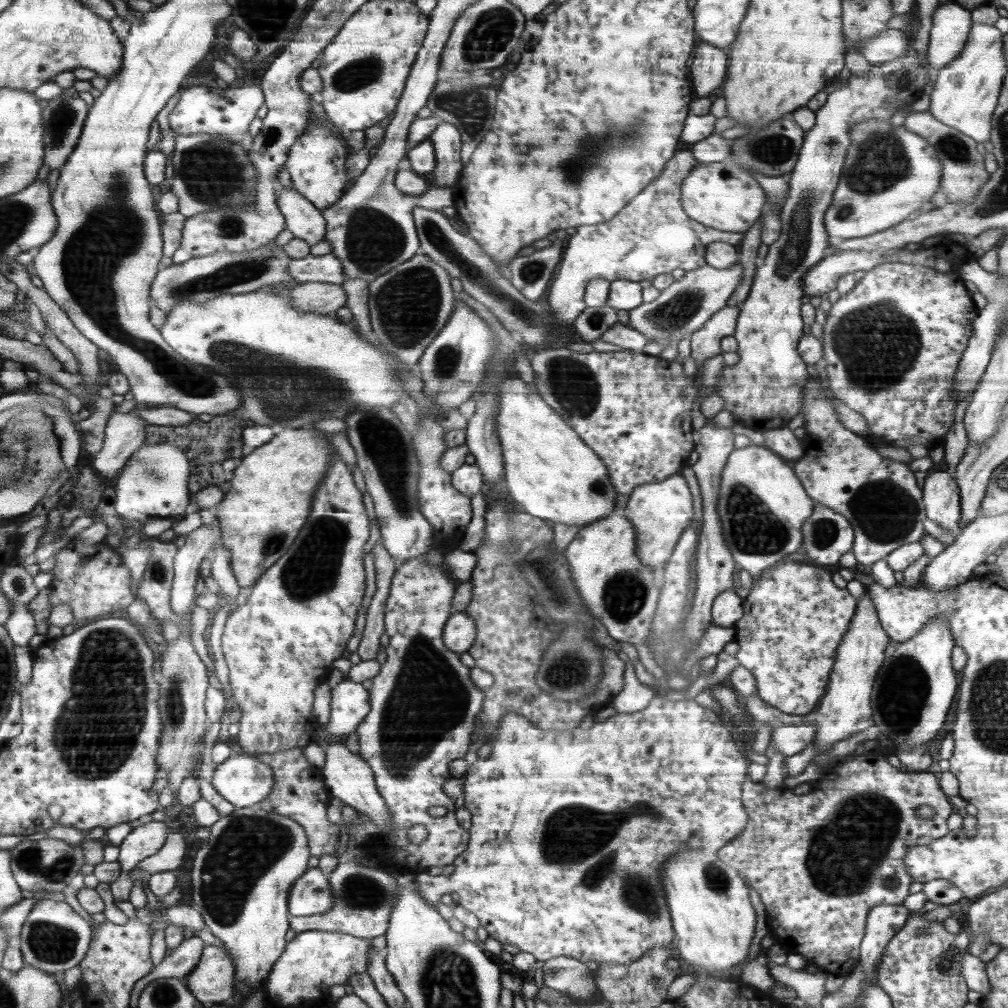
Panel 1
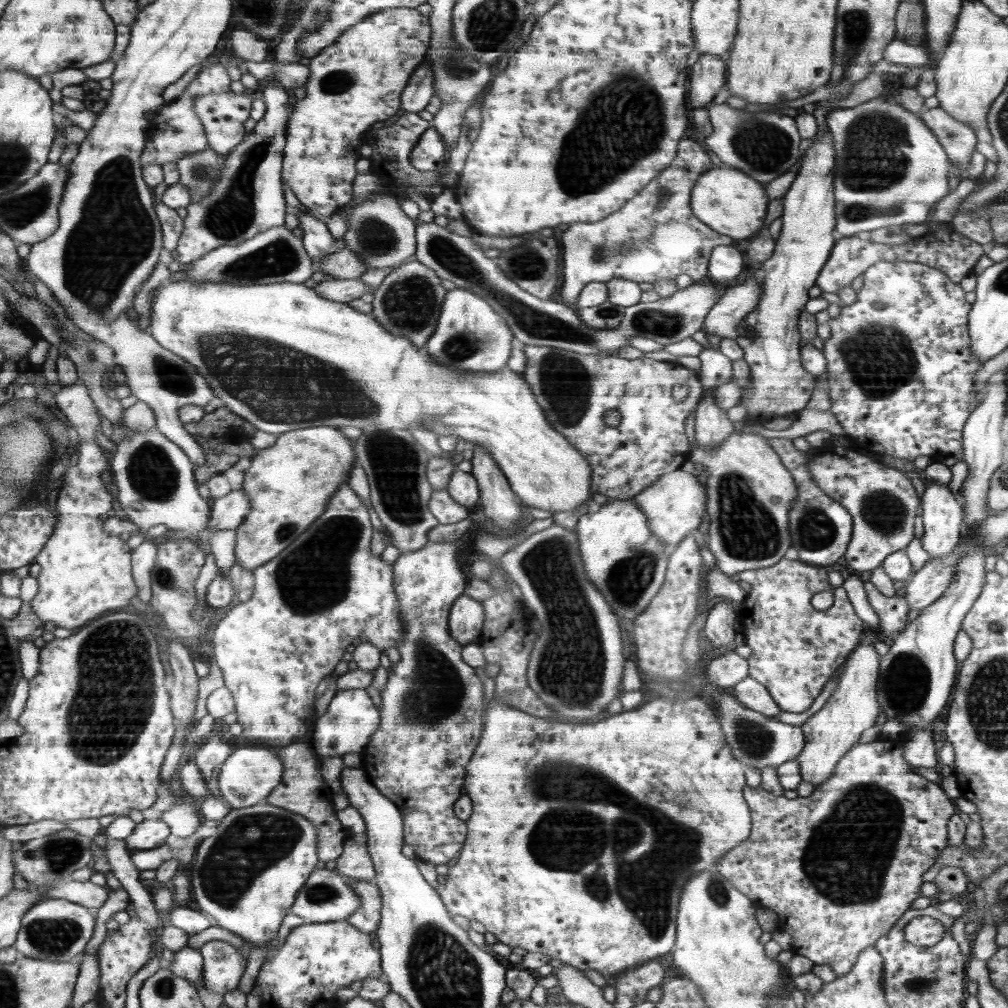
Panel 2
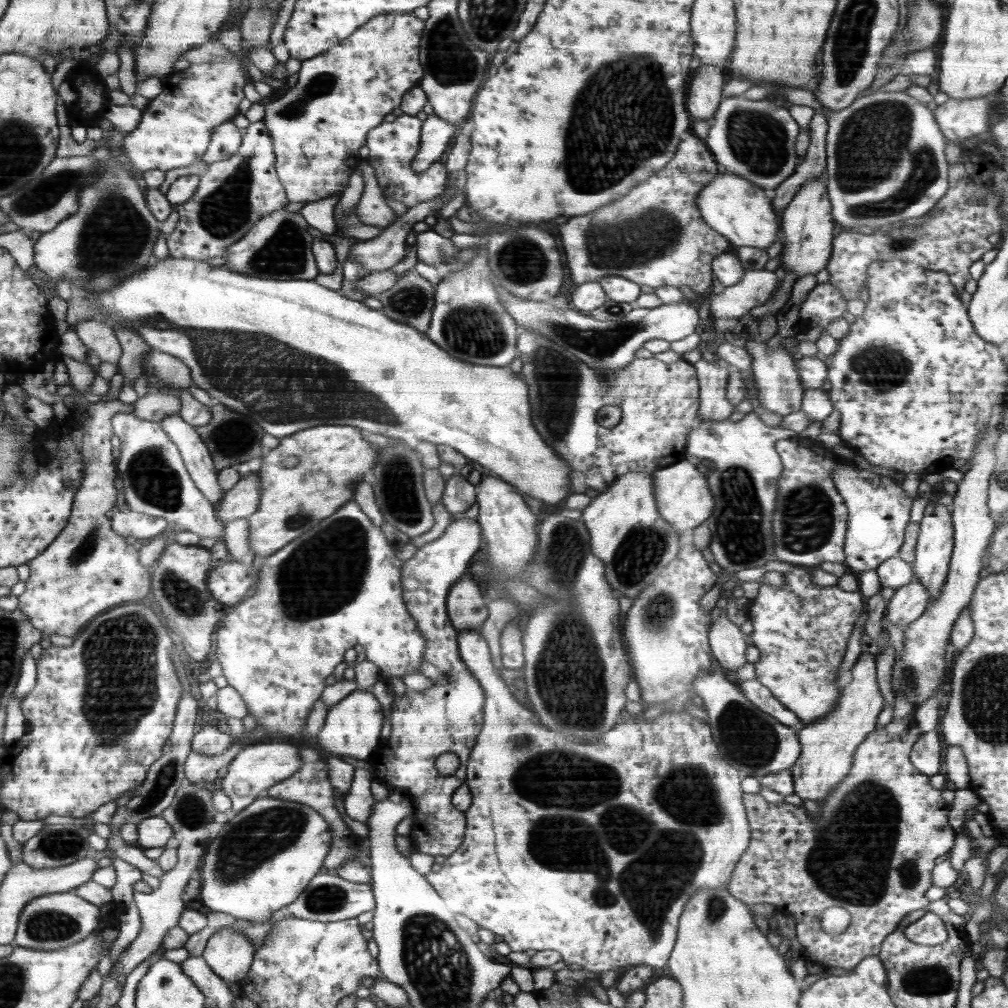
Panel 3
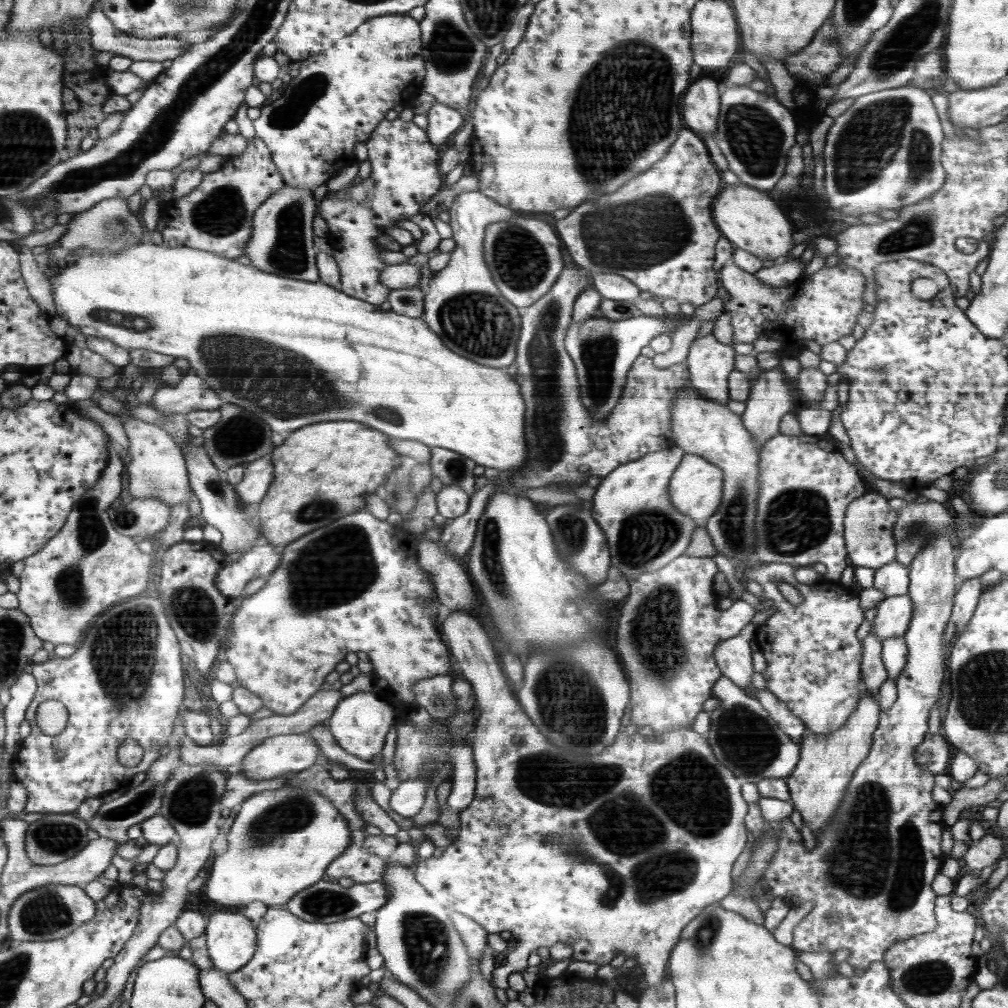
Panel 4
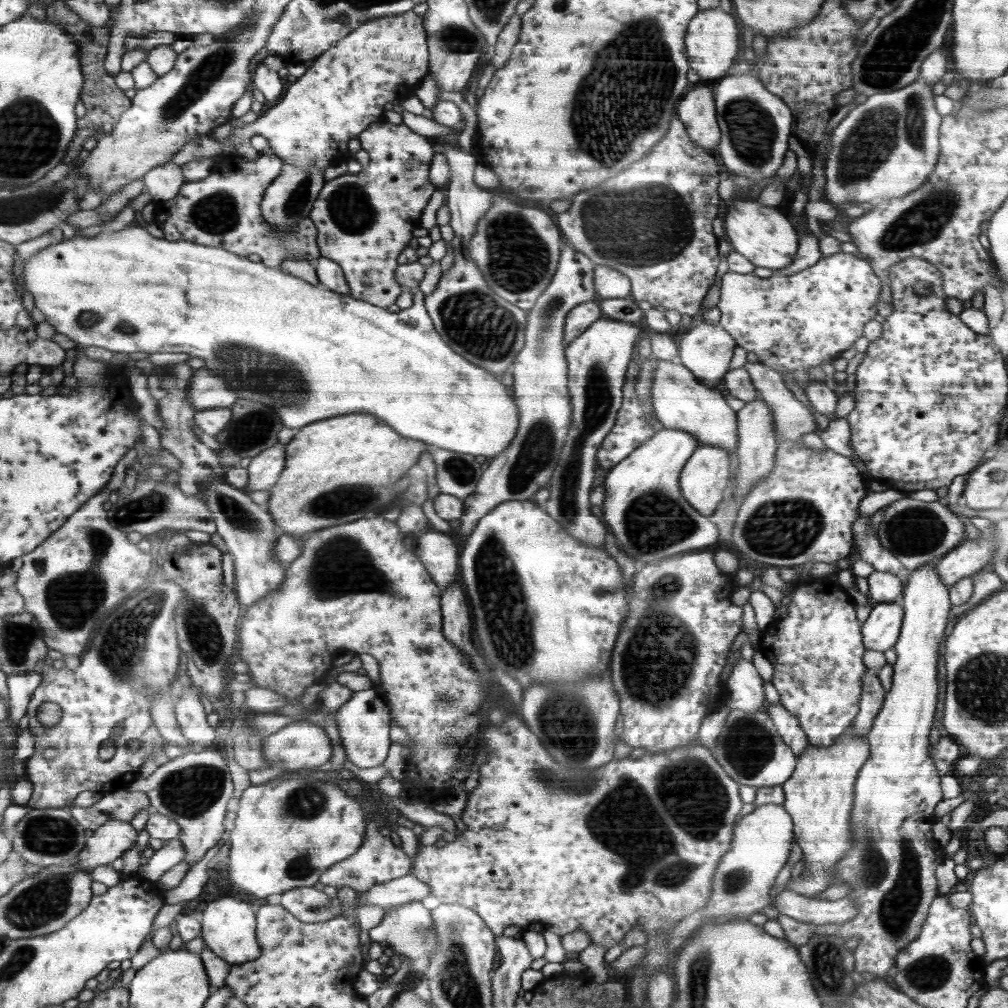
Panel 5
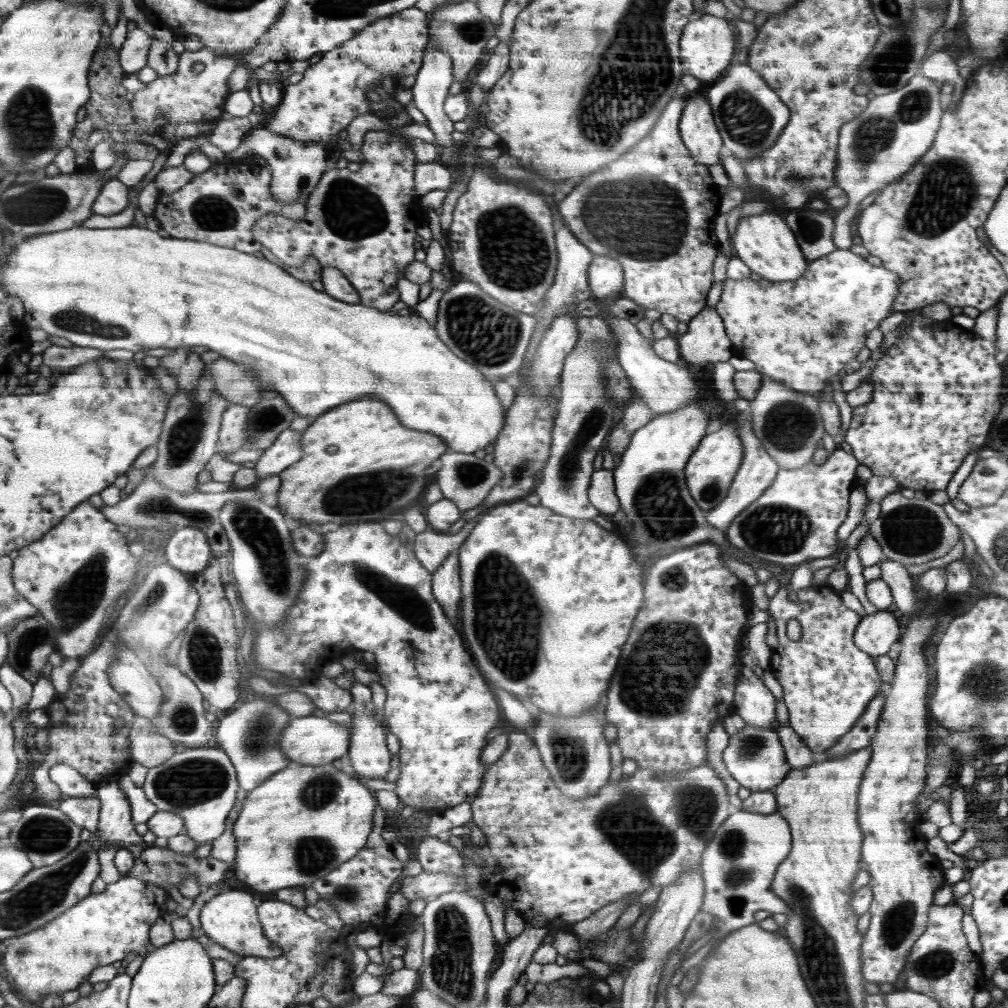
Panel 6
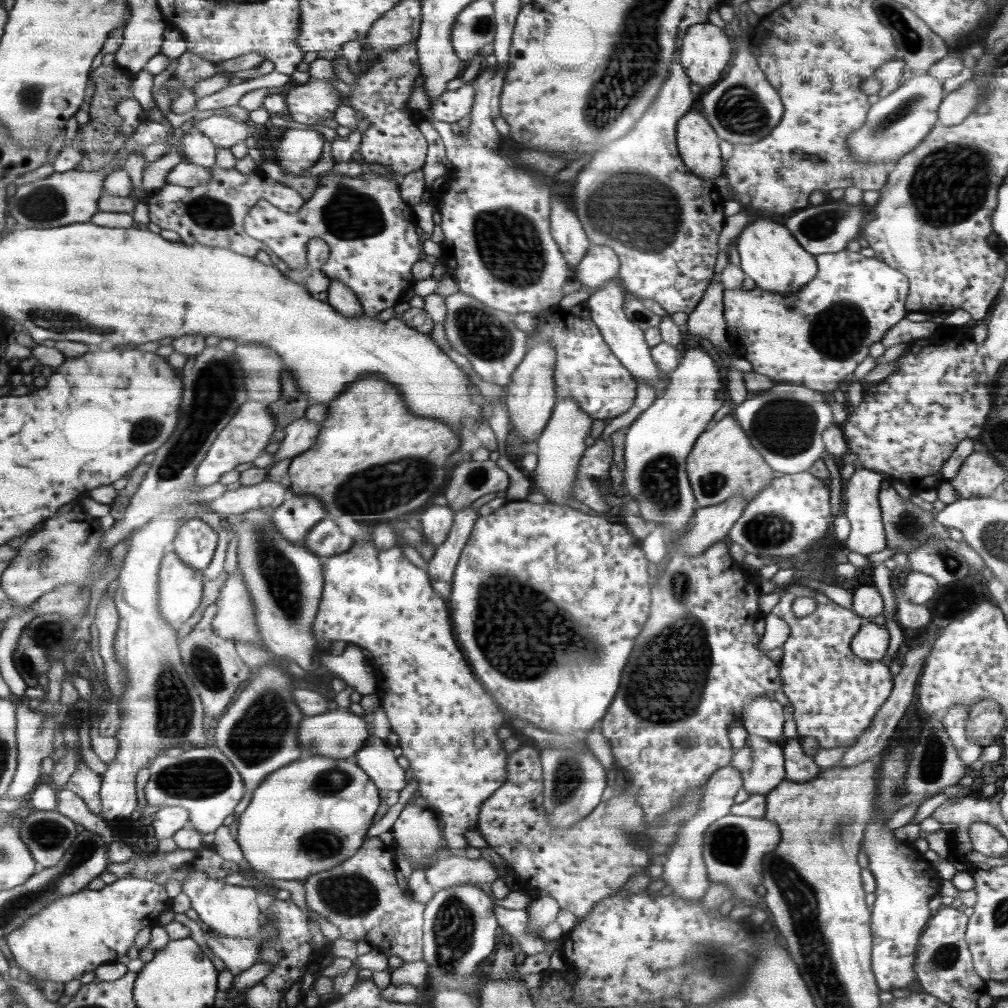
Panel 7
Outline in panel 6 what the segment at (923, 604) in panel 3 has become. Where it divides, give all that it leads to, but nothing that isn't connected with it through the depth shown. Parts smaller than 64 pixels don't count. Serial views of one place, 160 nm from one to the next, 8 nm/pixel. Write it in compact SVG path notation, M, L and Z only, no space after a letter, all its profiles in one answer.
M884 609L866 618L857 627L853 636L854 645L870 656L888 655L891 648L898 643L900 627L893 609Z

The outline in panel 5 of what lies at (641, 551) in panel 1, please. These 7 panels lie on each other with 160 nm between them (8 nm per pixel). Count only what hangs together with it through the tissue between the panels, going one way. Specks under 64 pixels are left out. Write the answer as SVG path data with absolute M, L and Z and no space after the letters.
M703 445L692 453L686 460L679 476L679 487L683 498L701 513L702 516L710 516L718 508L718 504L724 498L724 490L728 486L728 480L732 476L730 468L730 452L724 448L712 445Z

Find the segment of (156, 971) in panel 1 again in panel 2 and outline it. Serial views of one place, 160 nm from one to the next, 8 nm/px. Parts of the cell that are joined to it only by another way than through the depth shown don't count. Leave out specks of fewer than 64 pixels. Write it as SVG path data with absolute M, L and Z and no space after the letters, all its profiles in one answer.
M186 946L174 951L173 960L165 965L178 977L184 977L198 988L204 988L203 956L199 949Z

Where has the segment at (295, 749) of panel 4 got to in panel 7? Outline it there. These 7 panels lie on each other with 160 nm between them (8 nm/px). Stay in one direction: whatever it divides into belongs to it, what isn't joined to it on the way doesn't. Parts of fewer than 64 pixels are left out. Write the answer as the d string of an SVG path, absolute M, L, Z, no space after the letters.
M349 709L328 710L316 716L305 717L300 724L300 746L310 750L312 755L330 756L335 759L346 759L352 754L360 751L366 746L368 740L368 728L366 728L366 720L360 718L360 715L350 714Z

